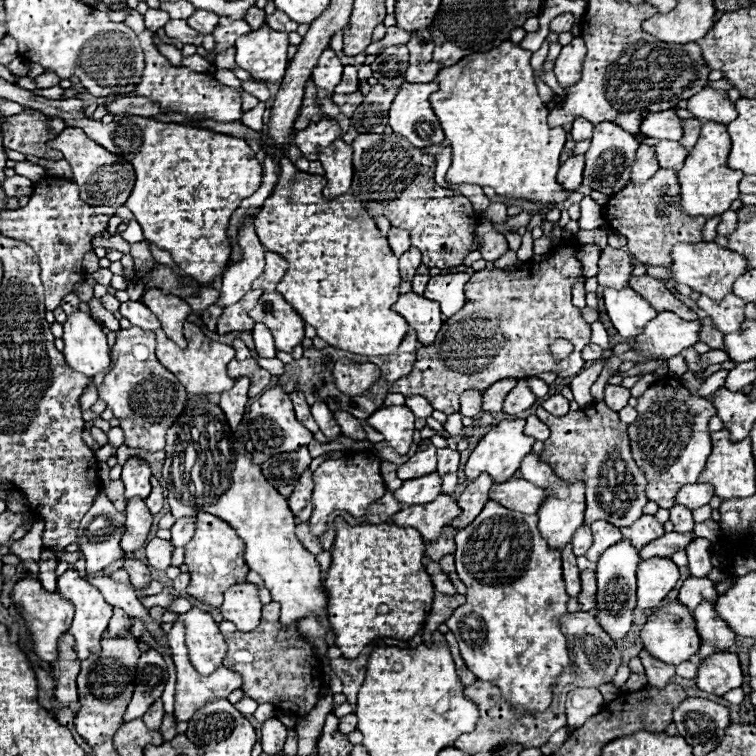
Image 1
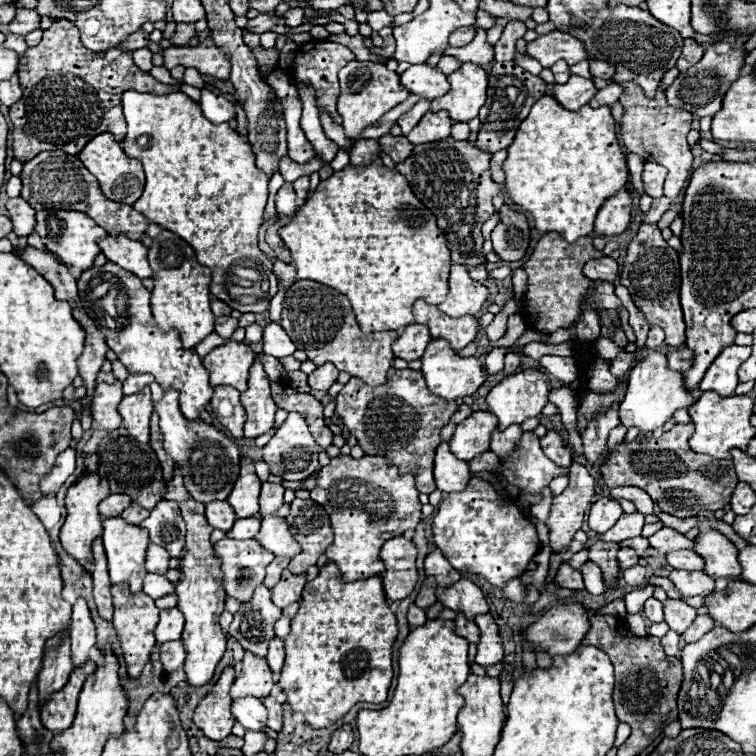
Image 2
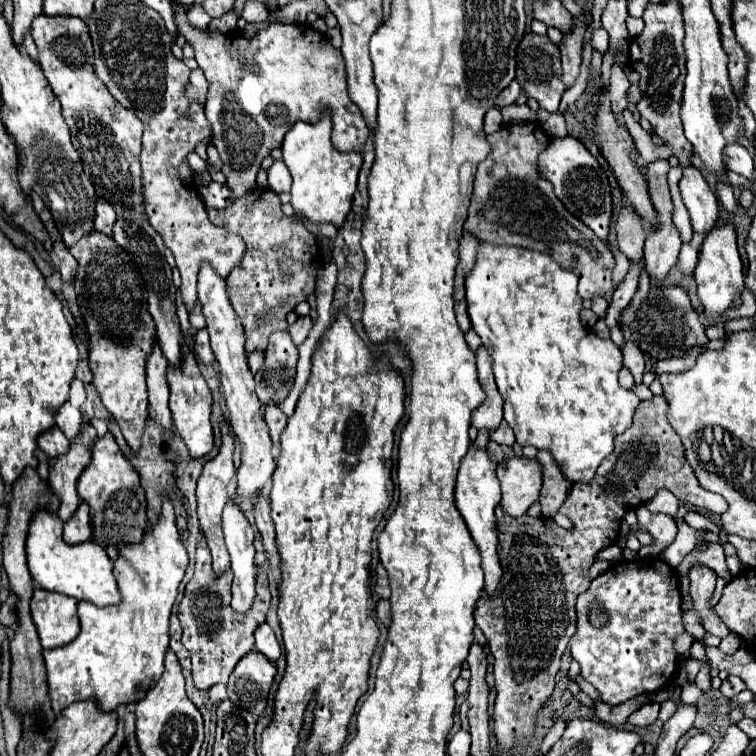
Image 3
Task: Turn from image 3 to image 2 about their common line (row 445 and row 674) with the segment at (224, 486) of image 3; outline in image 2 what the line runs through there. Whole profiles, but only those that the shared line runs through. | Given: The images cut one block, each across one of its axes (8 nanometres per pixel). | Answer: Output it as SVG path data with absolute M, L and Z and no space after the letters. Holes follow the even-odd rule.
M226 666L220 680L214 684L214 688L200 700L196 712L194 712L194 724L204 732L206 738L210 740L224 740L236 718L230 712L230 686L234 682L234 668Z

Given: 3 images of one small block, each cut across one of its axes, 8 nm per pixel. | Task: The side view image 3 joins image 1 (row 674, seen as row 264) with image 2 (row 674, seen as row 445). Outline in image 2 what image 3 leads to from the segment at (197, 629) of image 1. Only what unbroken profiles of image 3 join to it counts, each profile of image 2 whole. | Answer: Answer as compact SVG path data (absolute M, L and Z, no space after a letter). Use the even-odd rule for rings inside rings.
M248 652L244 654L244 660L242 660L242 672L230 688L230 696L232 700L244 698L244 696L254 696L262 700L270 694L272 686L274 686L274 680L266 660Z

